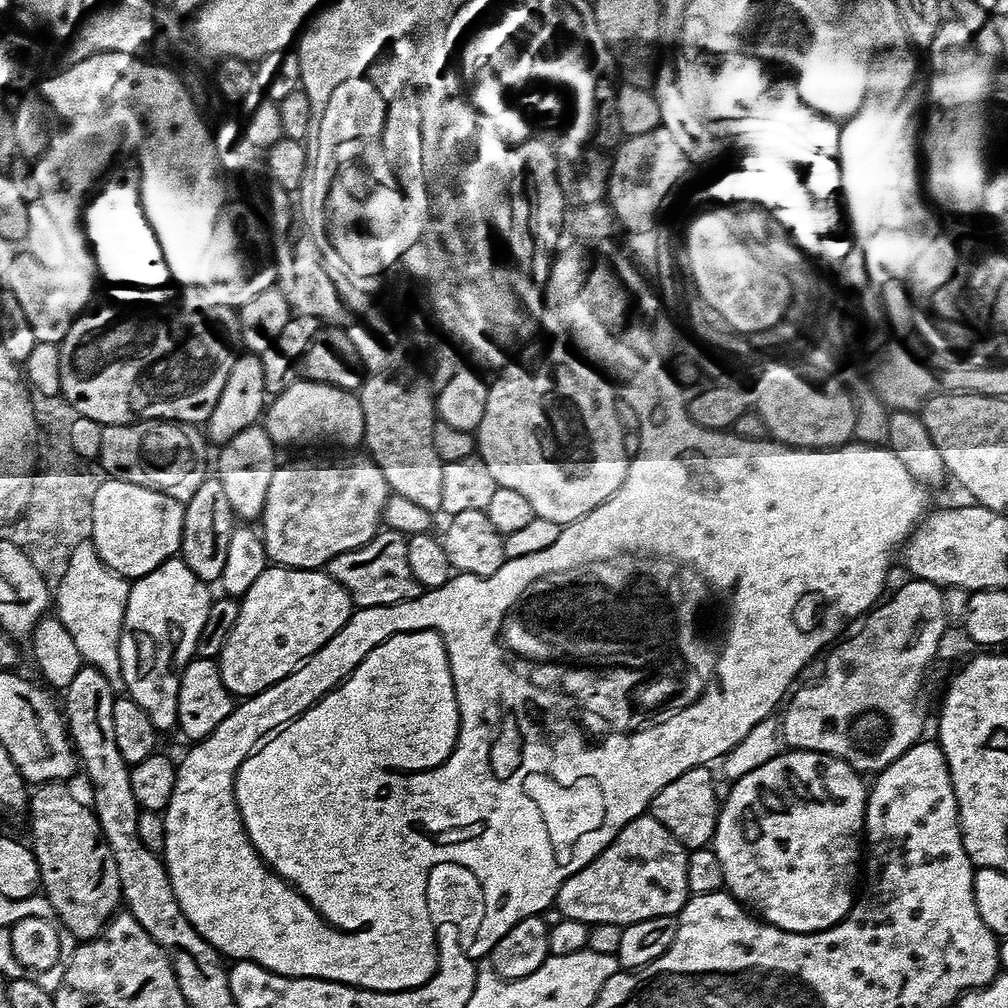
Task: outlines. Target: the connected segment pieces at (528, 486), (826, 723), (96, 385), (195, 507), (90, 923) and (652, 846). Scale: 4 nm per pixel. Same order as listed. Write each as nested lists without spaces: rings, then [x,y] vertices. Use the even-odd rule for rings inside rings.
[[[548,342],[552,344],[536,343],[529,343],[519,353],[521,356],[517,360],[516,357],[509,359],[508,363],[495,373],[496,381],[493,379],[488,385],[486,414],[482,414],[482,422],[474,435],[478,445],[478,454],[486,462],[486,466],[490,469],[490,474],[494,474],[494,482],[497,488],[514,490],[518,494],[523,494],[529,500],[530,506],[534,506],[534,514],[536,516],[550,518],[550,522],[558,522],[563,526],[575,520],[581,520],[583,516],[590,514],[590,510],[602,506],[602,502],[606,502],[606,498],[610,498],[610,494],[614,494],[618,490],[618,486],[622,486],[622,482],[626,478],[629,458],[623,446],[625,431],[616,413],[618,407],[617,389],[591,363],[581,359],[571,347],[565,346],[560,342]]]
[[[908,578],[905,579],[905,581],[905,584],[902,585],[892,597],[889,595],[887,599],[877,604],[871,612],[867,613],[867,615],[859,621],[858,627],[860,627],[860,629],[858,629],[849,640],[847,640],[847,638],[841,639],[839,643],[823,657],[823,660],[825,659],[824,673],[822,673],[813,684],[808,684],[805,688],[797,687],[795,691],[791,693],[790,699],[787,701],[787,704],[789,703],[788,709],[786,709],[786,704],[786,707],[783,709],[783,712],[785,711],[784,717],[779,717],[778,720],[783,743],[787,745],[789,749],[810,750],[811,752],[830,754],[834,758],[838,758],[842,762],[849,764],[850,767],[858,773],[867,774],[867,772],[869,772],[869,774],[875,774],[882,771],[886,766],[890,766],[890,762],[894,762],[894,758],[906,754],[906,750],[910,750],[913,744],[917,743],[917,741],[925,735],[924,708],[920,705],[920,691],[924,688],[924,679],[928,676],[928,667],[931,666],[932,659],[935,658],[936,651],[939,650],[940,643],[944,640],[944,631],[950,627],[950,621],[946,614],[946,602],[944,601],[945,589],[941,588],[939,584],[926,582],[925,580]]]
[[[108,286],[103,289],[104,297],[84,309],[70,326],[66,338],[58,345],[60,350],[60,396],[63,403],[75,415],[94,418],[99,424],[132,424],[136,420],[176,420],[179,424],[203,425],[210,418],[222,389],[226,386],[226,378],[230,375],[230,366],[234,366],[238,352],[232,349],[234,328],[228,325],[228,320],[221,309],[205,302],[199,295],[187,296],[180,286],[165,286],[163,288],[129,288],[127,286]]]
[[[205,478],[202,486],[194,490],[194,498],[184,504],[184,525],[179,555],[186,566],[205,582],[219,581],[222,566],[226,566],[226,550],[230,543],[230,534],[234,527],[234,517],[226,490],[218,478]]]
[[[57,782],[54,784],[41,784],[33,787],[30,792],[30,799],[26,809],[26,816],[32,819],[32,840],[30,839],[30,847],[32,852],[36,855],[38,870],[40,871],[40,885],[43,895],[50,902],[50,906],[58,914],[58,918],[66,925],[70,930],[72,939],[77,942],[83,942],[85,940],[92,940],[96,936],[100,935],[104,931],[105,926],[108,925],[109,920],[116,915],[118,909],[122,904],[122,897],[120,894],[120,879],[118,878],[118,866],[114,862],[114,854],[110,854],[110,846],[106,842],[106,838],[102,834],[100,829],[100,823],[96,817],[95,812],[87,803],[84,804],[75,796],[74,793],[68,789],[69,785],[64,782]]]
[[[643,814],[634,818],[606,846],[606,850],[595,853],[578,874],[566,878],[558,890],[554,901],[555,911],[560,911],[563,918],[574,918],[586,925],[614,923],[618,925],[642,922],[646,918],[662,918],[663,916],[676,916],[684,909],[689,898],[688,883],[686,882],[686,862],[688,852],[684,845],[662,826],[650,814]]]

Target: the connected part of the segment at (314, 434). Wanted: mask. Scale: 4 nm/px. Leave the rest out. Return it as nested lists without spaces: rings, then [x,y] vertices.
[[[303,380],[275,393],[262,417],[262,426],[277,449],[304,448],[307,444],[337,444],[360,448],[364,443],[364,419],[355,391]]]

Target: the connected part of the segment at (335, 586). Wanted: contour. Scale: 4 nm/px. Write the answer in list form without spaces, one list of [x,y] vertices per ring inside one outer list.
[[[269,566],[258,574],[254,586],[250,586],[250,590],[239,597],[239,602],[238,622],[234,622],[234,630],[230,630],[230,638],[226,638],[226,646],[222,646],[218,657],[222,682],[236,698],[257,696],[262,690],[282,682],[286,674],[326,646],[326,642],[330,642],[330,638],[334,638],[334,634],[346,626],[354,611],[348,591],[327,571],[315,568]]]

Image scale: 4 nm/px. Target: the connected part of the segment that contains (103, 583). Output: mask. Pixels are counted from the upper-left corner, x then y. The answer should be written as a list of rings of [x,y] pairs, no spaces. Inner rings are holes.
[[[88,539],[74,549],[74,554],[70,554],[70,566],[66,566],[66,574],[62,574],[62,578],[54,588],[54,614],[60,619],[62,626],[66,626],[70,638],[74,638],[78,654],[82,654],[87,667],[98,670],[98,674],[102,674],[102,678],[106,678],[106,682],[114,686],[123,685],[119,640],[122,634],[123,616],[126,614],[129,587],[129,581],[125,577],[119,576],[100,561],[98,550],[92,545],[91,539]]]

